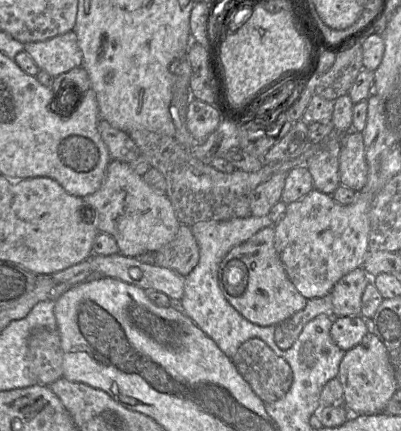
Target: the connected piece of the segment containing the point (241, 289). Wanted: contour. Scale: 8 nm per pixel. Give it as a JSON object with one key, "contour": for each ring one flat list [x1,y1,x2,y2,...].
{"contour":[[274,226,255,233,233,247,220,263,219,287,227,301,248,321,260,325,278,325,302,310,307,299,290,281,274,246]]}

